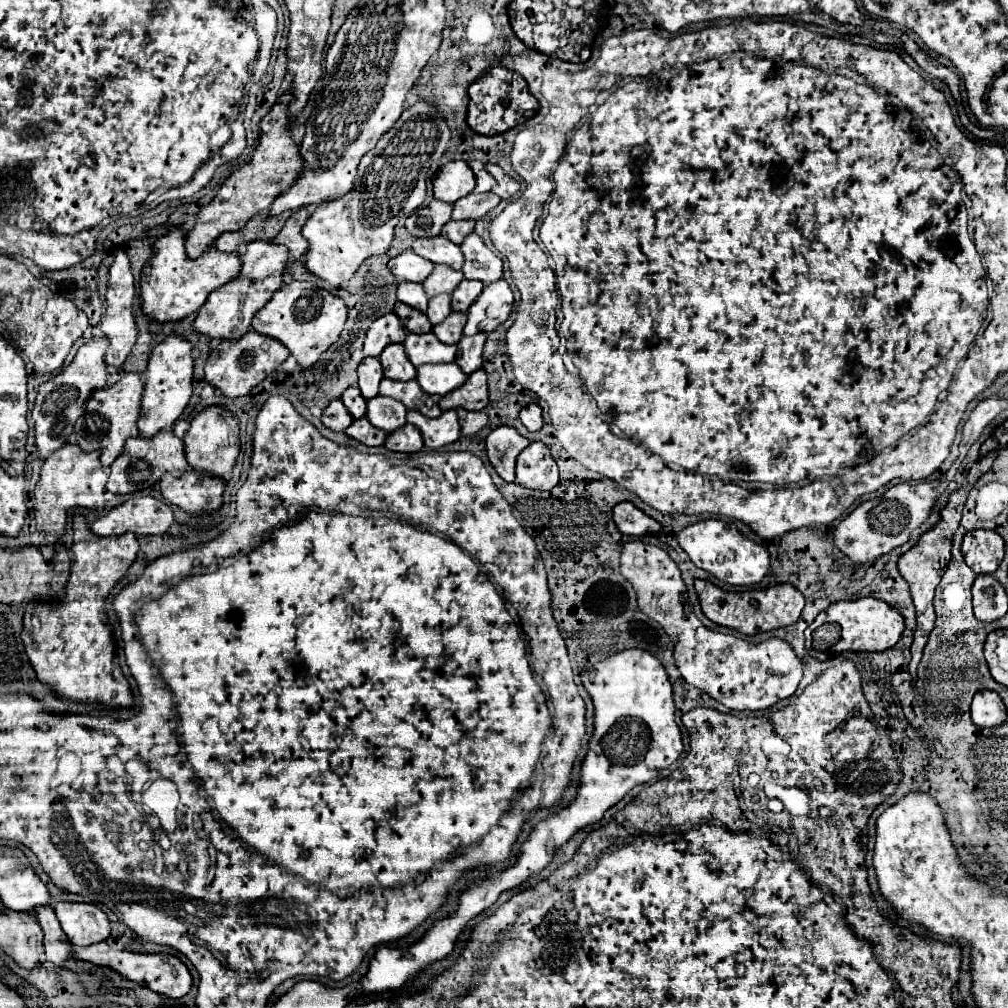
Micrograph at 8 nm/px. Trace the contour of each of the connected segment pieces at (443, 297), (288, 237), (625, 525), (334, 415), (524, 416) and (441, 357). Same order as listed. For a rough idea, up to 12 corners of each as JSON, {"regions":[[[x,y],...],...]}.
{"regions":[[[447,293],[429,299],[425,315],[433,325],[451,313]],[[309,209],[295,211],[273,239],[289,249],[287,263],[303,257],[307,241],[301,227]],[[617,503],[613,521],[623,535],[659,533],[661,525],[633,503]],[[339,399],[331,401],[321,423],[331,431],[345,431],[353,417]],[[529,403],[521,409],[521,423],[529,431],[543,427],[541,407]],[[407,333],[403,347],[415,367],[451,363],[457,345],[433,333]]]}

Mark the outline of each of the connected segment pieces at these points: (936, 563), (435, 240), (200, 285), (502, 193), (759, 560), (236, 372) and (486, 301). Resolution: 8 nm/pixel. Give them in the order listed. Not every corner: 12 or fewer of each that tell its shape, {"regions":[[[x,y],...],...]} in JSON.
{"regions":[[[999,451],[973,465],[941,521],[897,561],[917,609],[911,675],[935,625],[933,593],[951,561],[963,497]],[[445,237],[415,239],[413,251],[461,271],[463,253]],[[173,229],[141,271],[141,311],[157,323],[195,313],[239,273],[215,247],[185,257]],[[487,165],[497,185],[493,193],[501,199],[513,197],[519,183],[499,165]],[[697,521],[677,533],[699,567],[729,585],[759,583],[765,545],[735,525]],[[255,331],[221,341],[205,383],[243,397],[289,349]],[[505,279],[487,285],[467,311],[465,335],[507,321],[513,293]]]}

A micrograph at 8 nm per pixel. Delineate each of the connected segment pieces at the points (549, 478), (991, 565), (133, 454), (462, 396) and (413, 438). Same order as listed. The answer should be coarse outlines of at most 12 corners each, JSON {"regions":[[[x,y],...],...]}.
{"regions":[[[531,443],[517,457],[519,485],[551,491],[557,463],[545,443]],[[975,529],[963,537],[965,563],[995,573],[1003,561],[1003,537]],[[171,431],[125,441],[105,489],[129,495],[189,469]],[[477,369],[443,395],[441,411],[481,411],[489,401],[487,375]],[[403,425],[387,435],[389,451],[421,451],[419,429]]]}

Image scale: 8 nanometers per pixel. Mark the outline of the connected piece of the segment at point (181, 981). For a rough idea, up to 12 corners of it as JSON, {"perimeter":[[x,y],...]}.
{"perimeter":[[103,943],[71,959],[109,967],[167,999],[191,989],[191,975],[167,953],[117,951]]}

